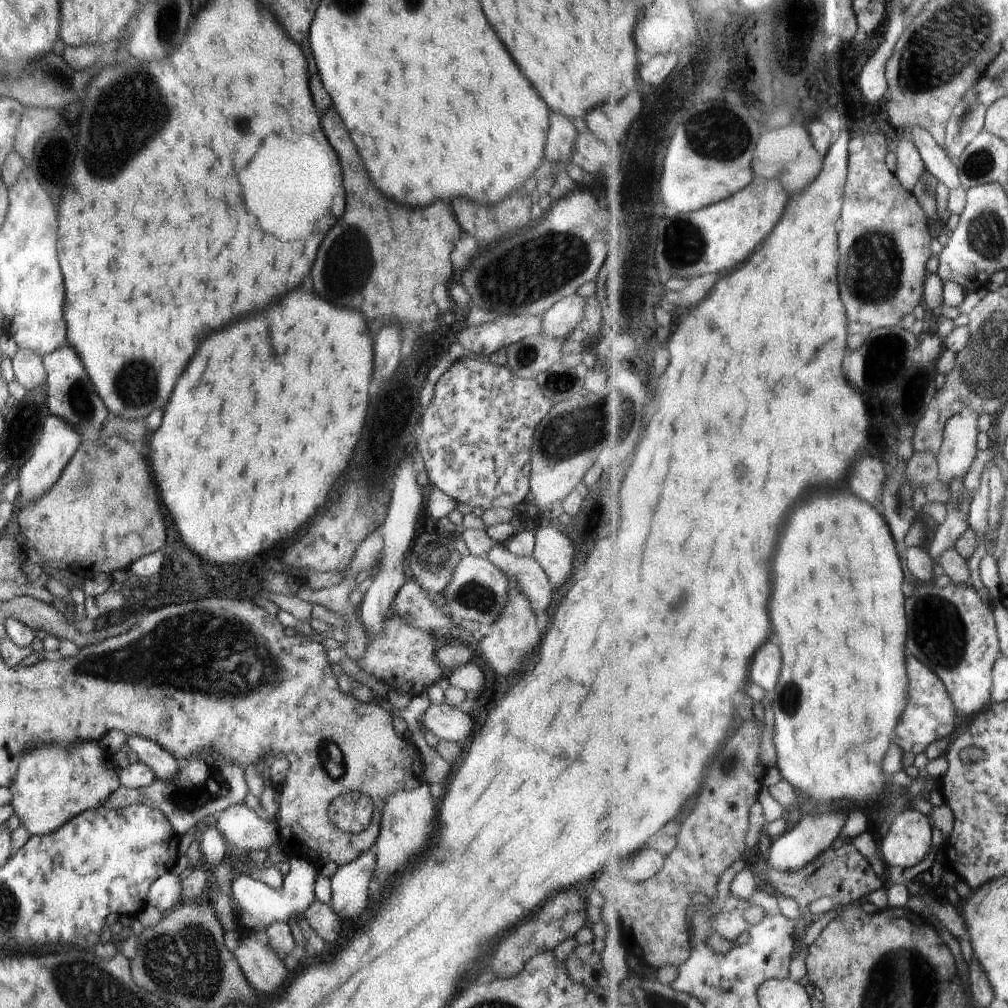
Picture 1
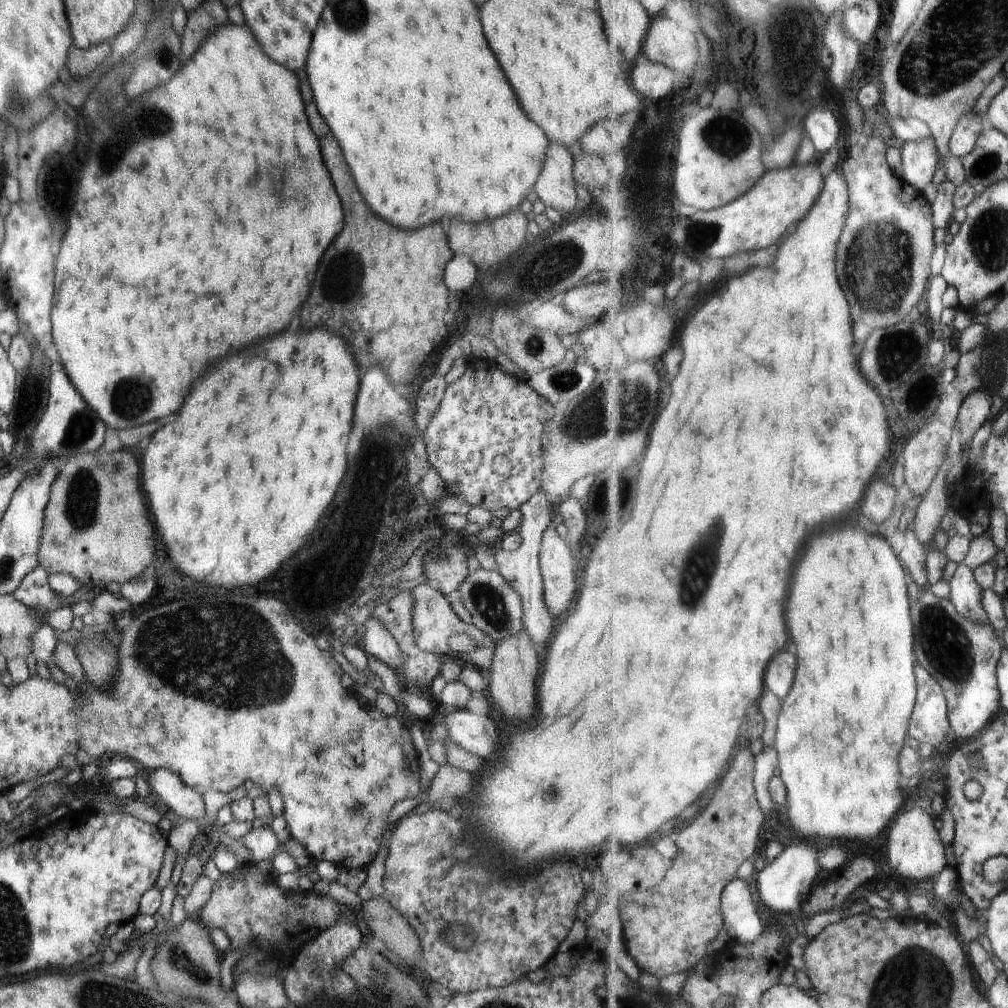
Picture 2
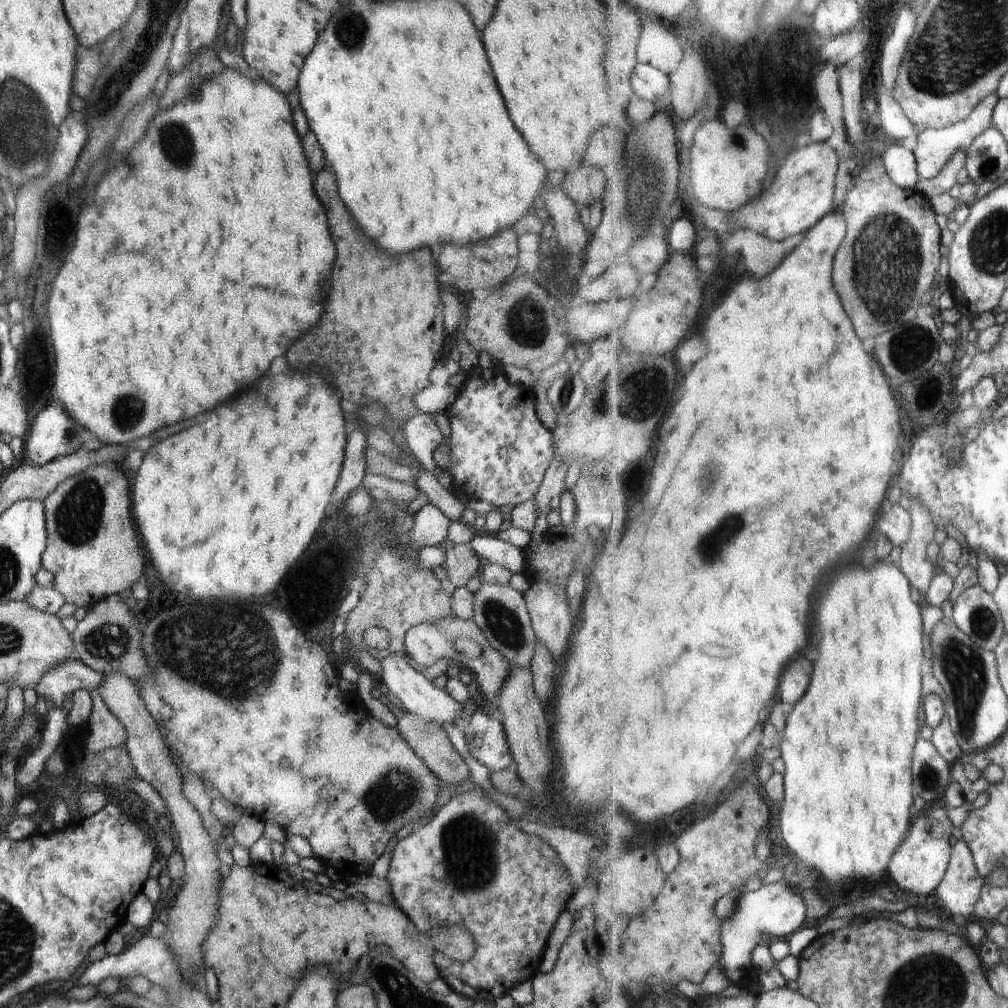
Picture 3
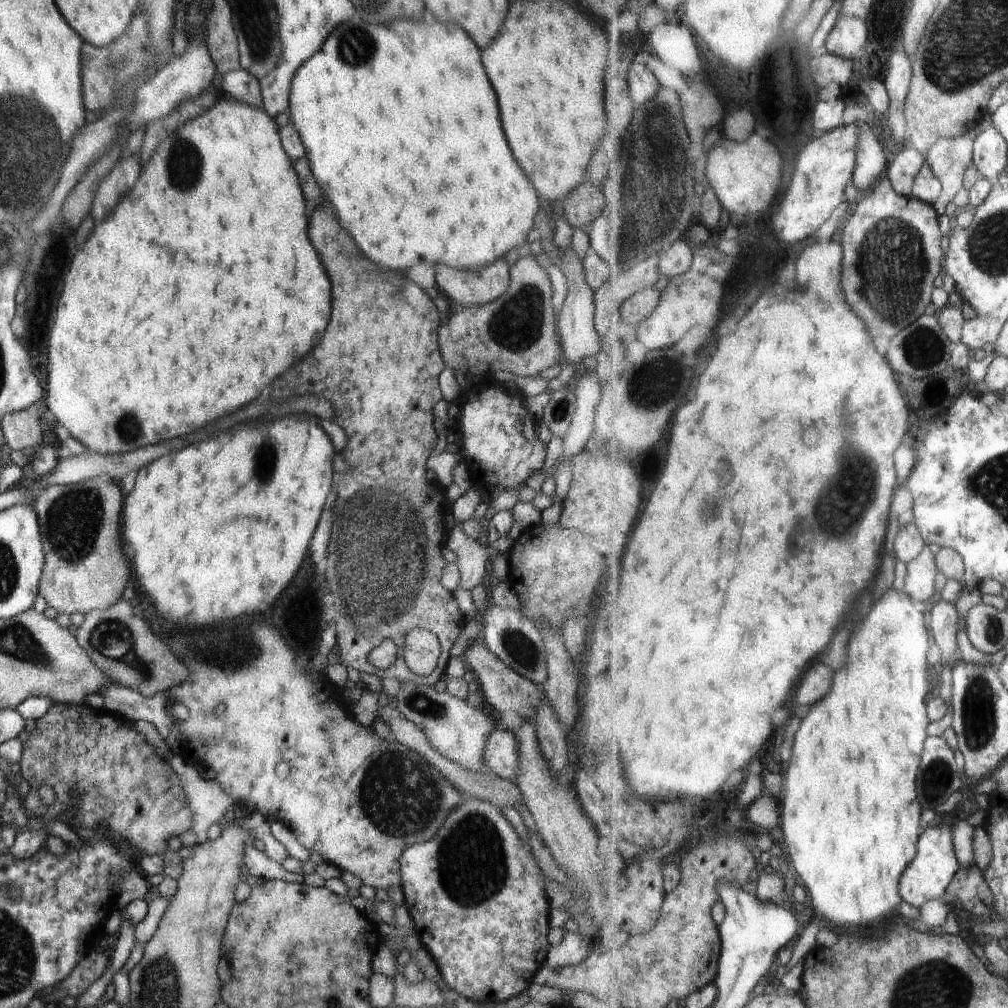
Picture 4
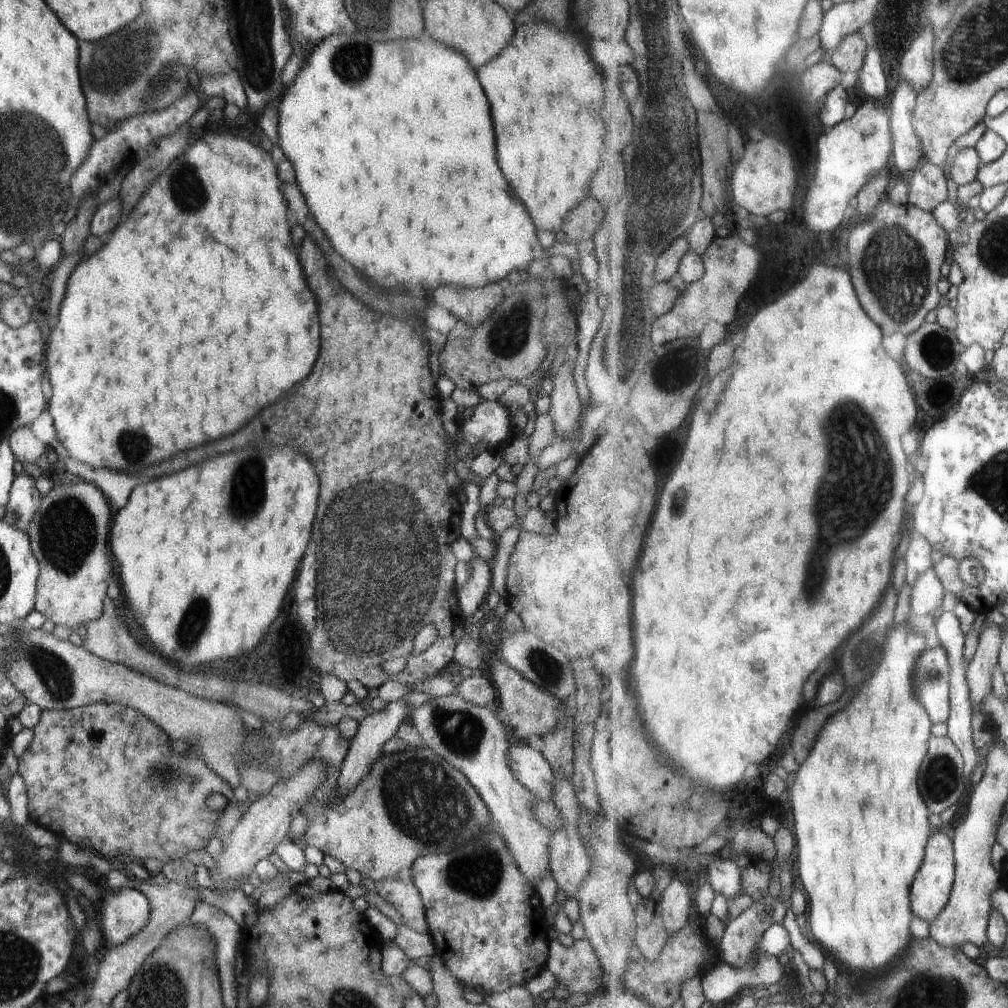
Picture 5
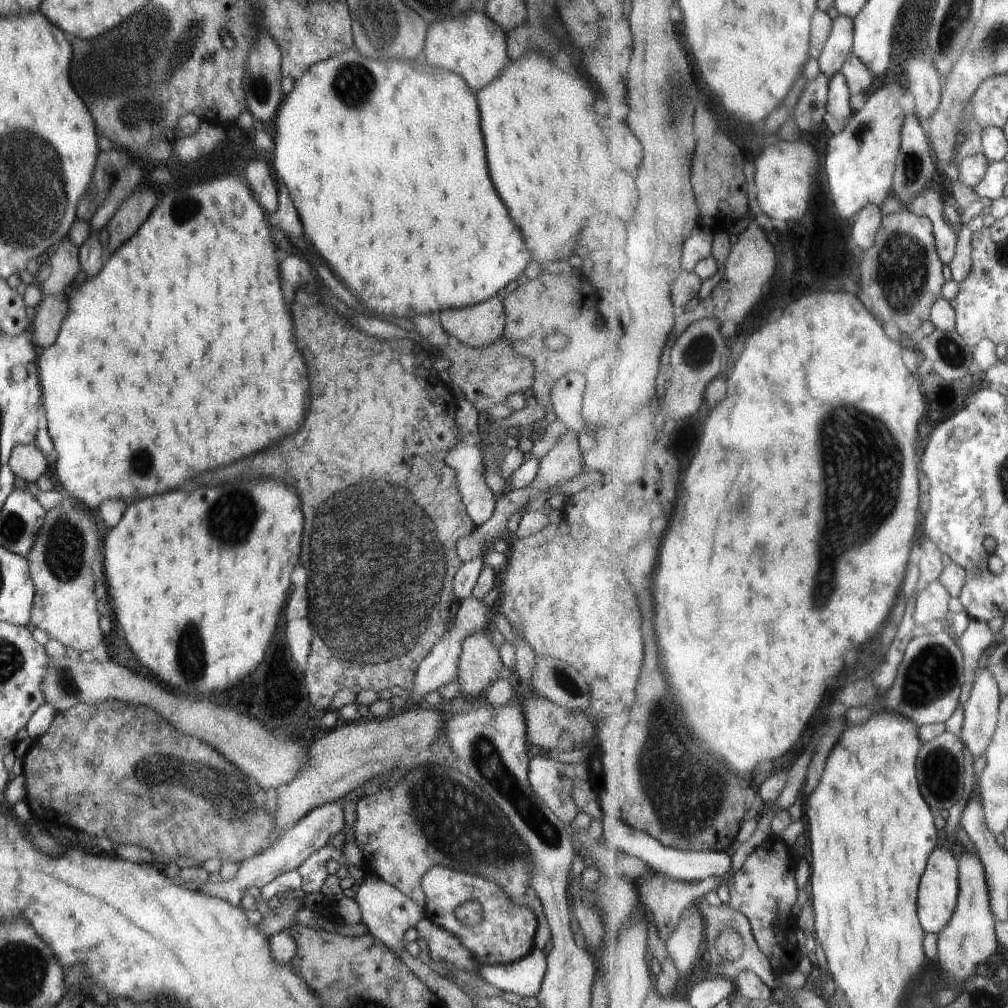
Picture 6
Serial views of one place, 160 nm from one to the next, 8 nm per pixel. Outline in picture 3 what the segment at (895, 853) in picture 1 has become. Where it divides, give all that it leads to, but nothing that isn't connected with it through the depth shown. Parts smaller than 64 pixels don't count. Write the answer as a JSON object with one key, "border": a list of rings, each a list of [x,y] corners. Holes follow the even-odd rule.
{"border":[[[942,804],[915,815],[910,838],[898,850],[889,868],[892,878],[900,887],[914,895],[914,898],[917,896],[921,900],[935,898],[937,888],[944,882],[953,857],[954,826],[956,825],[948,808]]]}

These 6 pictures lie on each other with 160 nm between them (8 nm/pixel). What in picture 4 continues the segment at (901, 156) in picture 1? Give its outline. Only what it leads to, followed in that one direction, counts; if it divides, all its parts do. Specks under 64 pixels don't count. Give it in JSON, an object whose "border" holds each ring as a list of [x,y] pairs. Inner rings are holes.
{"border":[[[988,113],[978,128],[963,137],[942,137],[926,155],[927,162],[943,180],[943,193],[934,205],[940,215],[944,214],[950,202],[962,192],[966,170],[975,164],[975,142],[982,131],[994,126],[992,113]]]}

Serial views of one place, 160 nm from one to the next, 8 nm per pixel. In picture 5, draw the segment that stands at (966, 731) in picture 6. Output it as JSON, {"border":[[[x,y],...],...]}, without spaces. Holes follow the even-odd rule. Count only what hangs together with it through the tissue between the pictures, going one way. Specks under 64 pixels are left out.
{"border":[[[990,622],[982,632],[979,648],[969,664],[968,680],[973,706],[982,705],[985,698],[995,692],[995,674],[1001,660],[1006,629]]]}

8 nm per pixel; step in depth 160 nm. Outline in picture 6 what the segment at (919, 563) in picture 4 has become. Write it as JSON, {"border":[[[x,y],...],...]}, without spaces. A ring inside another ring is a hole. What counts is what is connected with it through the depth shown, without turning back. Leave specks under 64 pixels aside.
{"border":[[[941,580],[933,582],[917,596],[917,624],[928,626],[934,620],[945,621],[946,614],[951,610],[951,594]]]}

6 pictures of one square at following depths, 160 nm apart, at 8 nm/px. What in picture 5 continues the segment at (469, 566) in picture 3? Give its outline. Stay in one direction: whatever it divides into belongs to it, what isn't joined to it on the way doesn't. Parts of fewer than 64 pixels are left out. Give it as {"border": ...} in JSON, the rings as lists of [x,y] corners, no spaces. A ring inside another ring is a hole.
{"border":[[[474,555],[471,562],[471,575],[464,587],[456,592],[459,606],[466,617],[471,617],[484,600],[487,600],[492,587],[491,565]]]}

